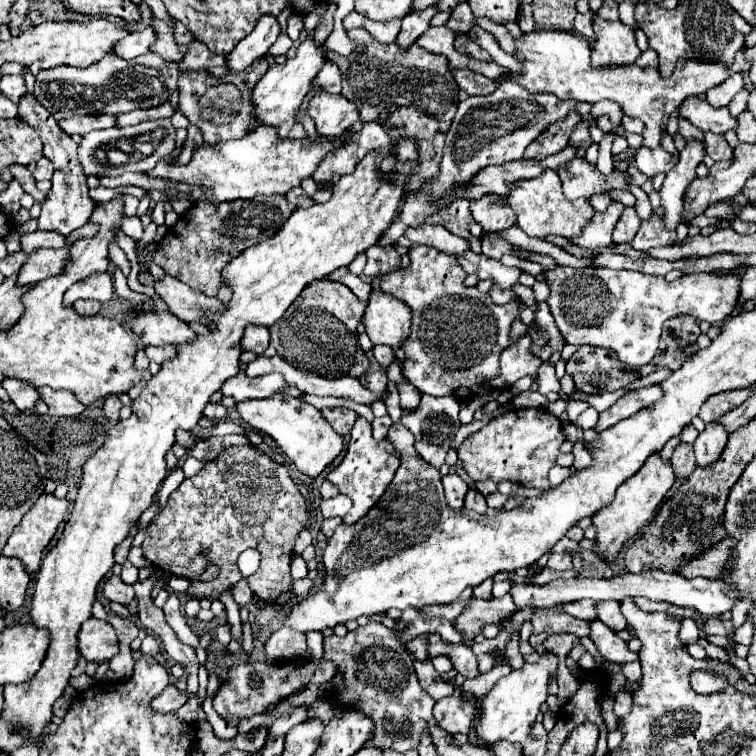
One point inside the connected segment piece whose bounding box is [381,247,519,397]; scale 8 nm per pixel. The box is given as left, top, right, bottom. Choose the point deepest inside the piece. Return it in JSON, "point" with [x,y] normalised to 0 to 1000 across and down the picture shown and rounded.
{"point":[604,443]}

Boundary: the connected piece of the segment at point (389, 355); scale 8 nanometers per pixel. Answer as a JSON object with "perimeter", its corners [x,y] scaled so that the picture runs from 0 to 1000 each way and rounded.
{"perimeter":[[[499,456],[493,459],[493,472],[499,475],[499,480],[507,485],[507,488],[515,488],[517,480],[525,478],[525,470],[517,459],[509,459],[509,456]]]}

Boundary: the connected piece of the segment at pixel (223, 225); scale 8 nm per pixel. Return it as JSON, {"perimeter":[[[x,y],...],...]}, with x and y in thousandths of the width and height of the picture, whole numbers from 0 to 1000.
{"perimeter":[[[356,258],[348,263],[313,263],[313,266],[263,266],[242,282],[231,300],[221,306],[208,324],[202,345],[218,356],[221,364],[242,372],[258,385],[284,393],[295,377],[295,356],[319,337],[327,327],[348,321],[382,290],[390,271],[377,258]]]}

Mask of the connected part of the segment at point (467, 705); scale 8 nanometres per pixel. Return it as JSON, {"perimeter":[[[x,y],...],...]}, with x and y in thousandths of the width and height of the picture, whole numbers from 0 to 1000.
{"perimeter":[[[604,909],[597,922],[589,922],[575,930],[573,946],[575,951],[581,951],[581,959],[586,964],[597,967],[597,972],[604,972],[604,970],[620,970],[628,938],[631,938],[631,925],[618,922]]]}

